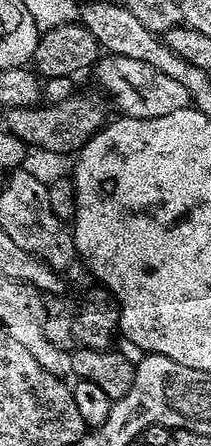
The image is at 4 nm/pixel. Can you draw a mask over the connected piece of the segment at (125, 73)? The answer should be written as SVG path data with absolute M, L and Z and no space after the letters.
M104 54L93 68L94 75L110 102L119 106L118 114L129 119L165 117L165 113L177 113L177 109L192 106L191 94L185 85L161 73L161 69L153 69L153 65L145 65L145 61L137 61L134 57Z

